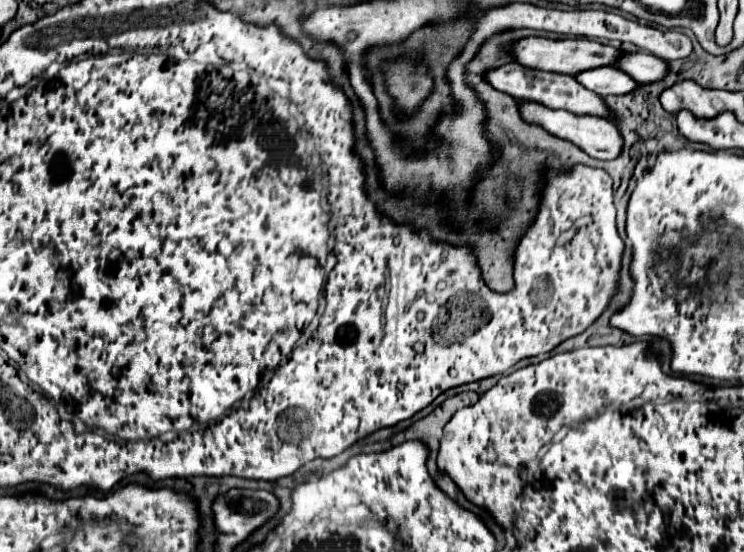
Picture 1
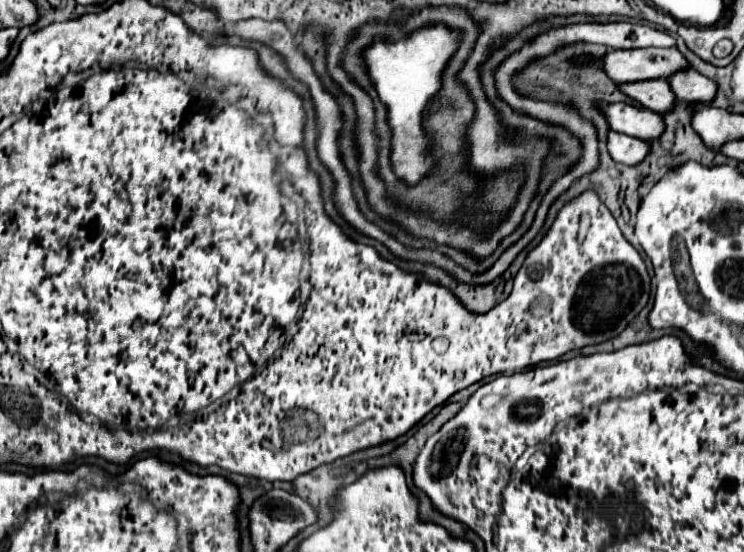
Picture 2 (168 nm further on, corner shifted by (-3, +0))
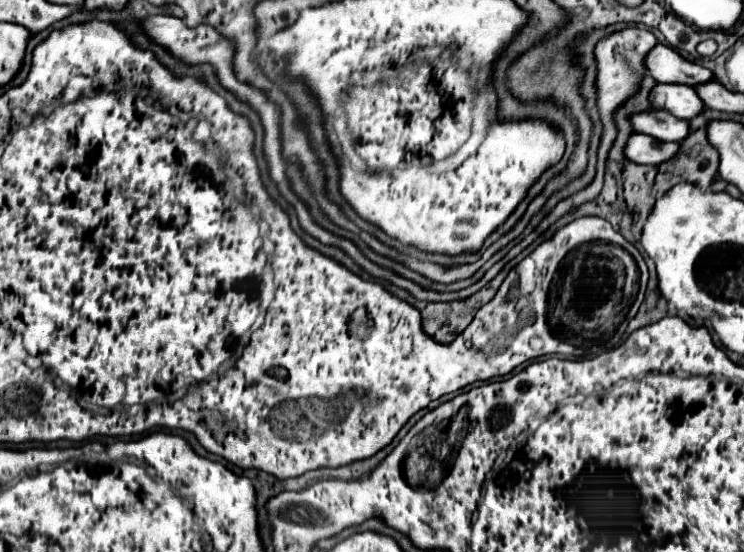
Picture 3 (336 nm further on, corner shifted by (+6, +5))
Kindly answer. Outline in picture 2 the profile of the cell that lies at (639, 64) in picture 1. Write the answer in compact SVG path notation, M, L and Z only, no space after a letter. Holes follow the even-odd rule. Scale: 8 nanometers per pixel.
M693 68L681 70L681 74L673 74L673 78L665 80L669 82L675 98L681 102L711 102L717 92L717 84Z

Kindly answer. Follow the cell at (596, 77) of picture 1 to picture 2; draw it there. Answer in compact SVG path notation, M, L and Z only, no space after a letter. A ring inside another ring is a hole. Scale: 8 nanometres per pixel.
M649 80L649 82L625 82L617 84L619 92L637 100L649 110L655 110L659 114L667 112L675 104L675 94L669 90L669 84L665 80Z

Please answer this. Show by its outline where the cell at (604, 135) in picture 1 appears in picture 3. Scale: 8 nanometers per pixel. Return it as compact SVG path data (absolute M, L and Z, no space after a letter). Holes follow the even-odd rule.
M642 133L632 135L626 145L626 157L630 161L648 163L648 165L660 165L672 157L678 157L678 153L680 153L678 143L664 143L660 139Z

